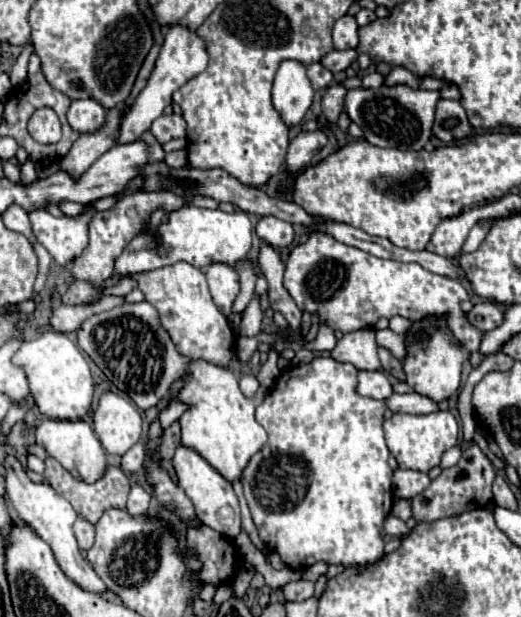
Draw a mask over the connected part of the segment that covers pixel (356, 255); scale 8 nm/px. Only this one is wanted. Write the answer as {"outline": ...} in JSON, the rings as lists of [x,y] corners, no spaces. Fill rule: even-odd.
{"outline":[[[327,233],[309,235],[307,243],[301,247],[293,247],[285,257],[285,281],[289,295],[297,303],[301,311],[317,315],[321,323],[327,323],[333,331],[349,333],[373,327],[379,317],[407,317],[421,319],[431,313],[449,313],[449,329],[453,335],[463,341],[465,349],[471,351],[471,365],[477,367],[481,363],[479,343],[483,335],[467,321],[463,321],[463,311],[459,301],[469,299],[467,291],[459,281],[435,275],[421,265],[415,263],[399,263],[373,257],[357,247],[349,247],[345,243],[327,237]]]}

